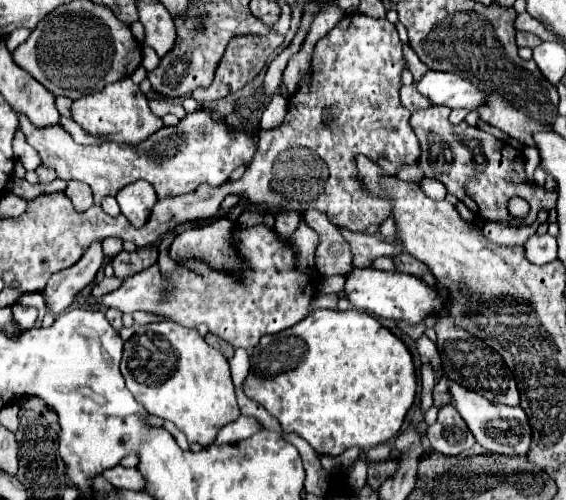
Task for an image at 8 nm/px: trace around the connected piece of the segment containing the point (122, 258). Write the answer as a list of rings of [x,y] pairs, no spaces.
[[[137,248],[135,252],[119,252],[117,256],[111,258],[113,274],[119,280],[125,280],[125,278],[141,272],[141,268],[147,268],[153,262],[157,262],[157,258],[141,258],[141,248]]]

